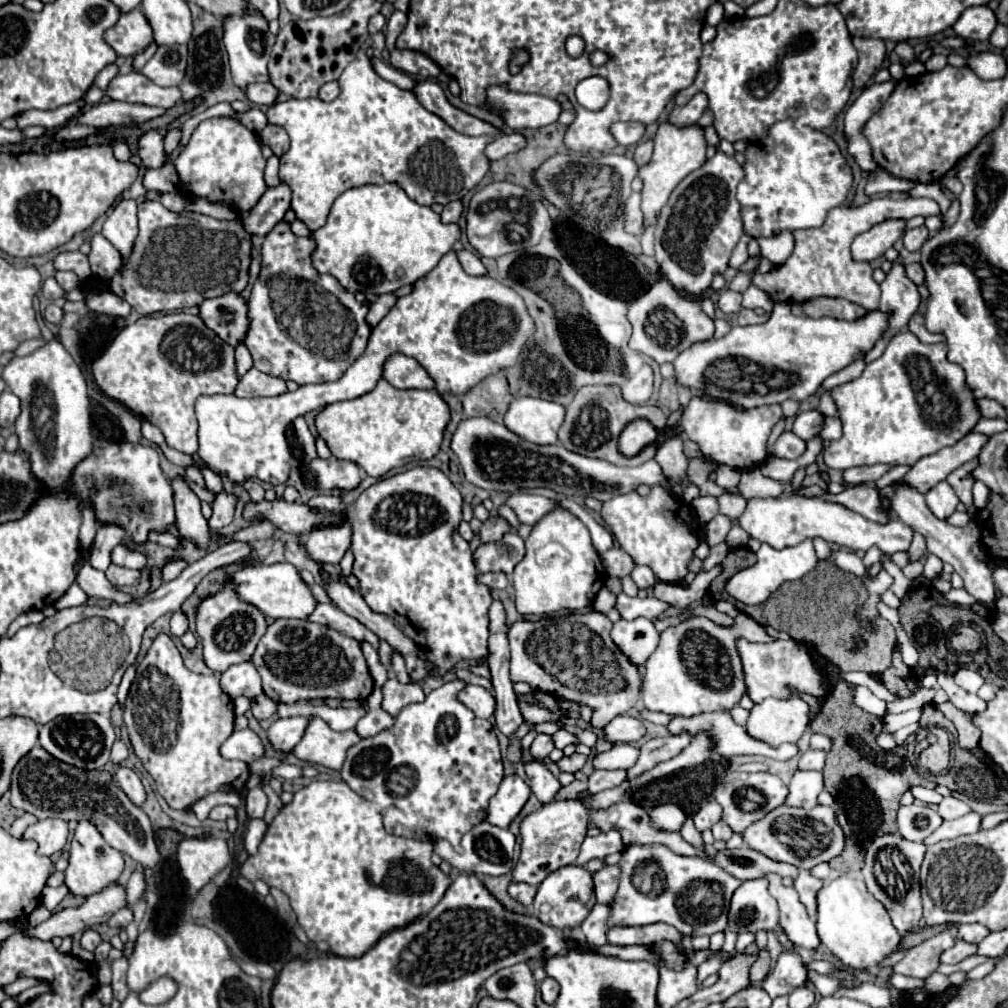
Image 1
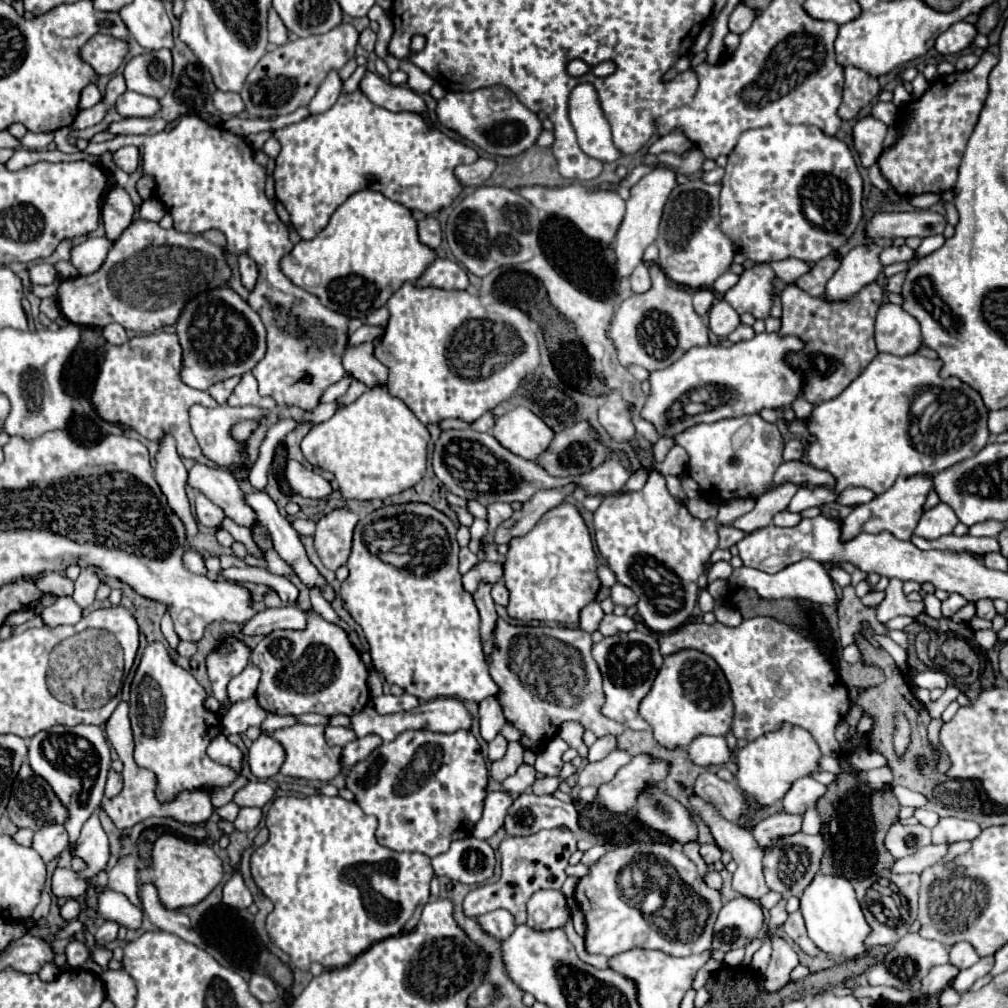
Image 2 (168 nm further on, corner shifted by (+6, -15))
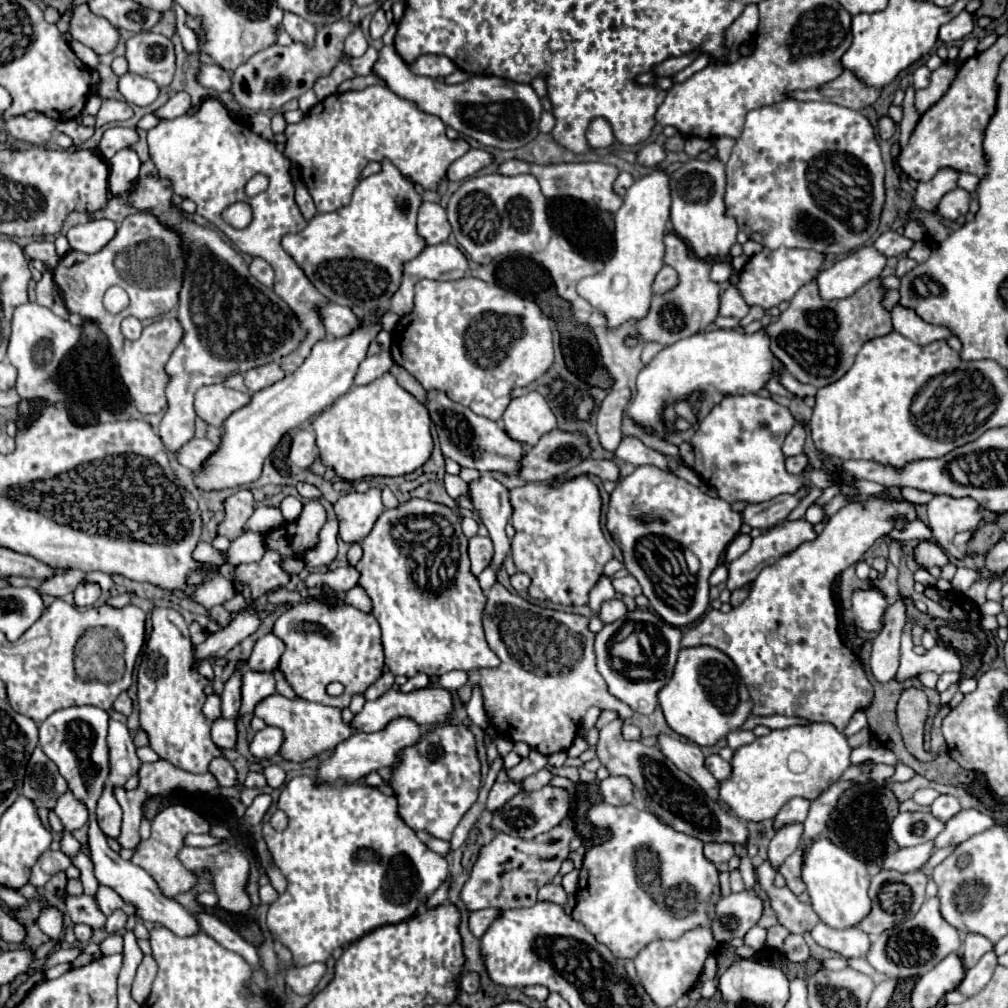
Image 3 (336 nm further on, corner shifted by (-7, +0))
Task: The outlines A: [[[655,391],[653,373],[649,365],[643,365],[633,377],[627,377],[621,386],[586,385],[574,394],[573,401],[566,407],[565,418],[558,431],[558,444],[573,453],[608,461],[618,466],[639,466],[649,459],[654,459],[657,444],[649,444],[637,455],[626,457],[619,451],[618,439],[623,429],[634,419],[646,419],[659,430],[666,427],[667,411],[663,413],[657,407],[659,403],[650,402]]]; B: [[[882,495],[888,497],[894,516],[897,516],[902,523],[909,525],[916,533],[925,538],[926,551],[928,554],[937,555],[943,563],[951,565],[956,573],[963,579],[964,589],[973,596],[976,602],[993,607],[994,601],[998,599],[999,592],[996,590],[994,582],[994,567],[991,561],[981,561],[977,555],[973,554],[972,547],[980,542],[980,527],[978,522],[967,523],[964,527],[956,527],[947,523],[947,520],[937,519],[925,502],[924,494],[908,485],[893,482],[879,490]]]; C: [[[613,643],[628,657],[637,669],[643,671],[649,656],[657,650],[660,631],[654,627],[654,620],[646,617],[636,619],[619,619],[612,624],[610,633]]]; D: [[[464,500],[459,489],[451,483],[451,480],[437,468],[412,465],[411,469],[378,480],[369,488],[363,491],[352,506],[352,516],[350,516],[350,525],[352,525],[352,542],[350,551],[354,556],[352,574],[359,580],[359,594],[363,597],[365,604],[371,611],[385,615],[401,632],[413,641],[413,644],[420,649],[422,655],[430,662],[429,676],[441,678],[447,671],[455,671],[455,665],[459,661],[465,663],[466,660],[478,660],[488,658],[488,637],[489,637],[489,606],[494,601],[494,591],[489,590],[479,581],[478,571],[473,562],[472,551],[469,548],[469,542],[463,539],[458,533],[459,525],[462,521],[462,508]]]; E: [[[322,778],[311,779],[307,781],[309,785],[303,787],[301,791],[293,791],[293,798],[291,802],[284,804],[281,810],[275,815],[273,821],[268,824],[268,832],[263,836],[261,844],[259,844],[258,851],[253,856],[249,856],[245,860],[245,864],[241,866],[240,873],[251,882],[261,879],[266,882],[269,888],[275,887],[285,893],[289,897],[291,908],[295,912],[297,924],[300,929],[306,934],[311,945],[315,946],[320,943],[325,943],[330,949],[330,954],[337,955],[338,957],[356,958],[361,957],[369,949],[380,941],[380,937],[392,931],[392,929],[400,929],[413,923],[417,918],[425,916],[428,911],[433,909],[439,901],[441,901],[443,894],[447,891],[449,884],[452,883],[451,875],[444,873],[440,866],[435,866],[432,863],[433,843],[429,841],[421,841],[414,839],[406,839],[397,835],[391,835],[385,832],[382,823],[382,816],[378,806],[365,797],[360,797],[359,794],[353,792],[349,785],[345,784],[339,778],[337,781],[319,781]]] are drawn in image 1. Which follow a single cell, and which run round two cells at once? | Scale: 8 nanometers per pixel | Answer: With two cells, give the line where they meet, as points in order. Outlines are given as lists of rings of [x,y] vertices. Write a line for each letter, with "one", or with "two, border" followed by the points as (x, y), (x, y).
A: two, border (620, 386), (620, 396), (624, 400), (632, 404), (649, 402)
B: one
C: one
D: one
E: one

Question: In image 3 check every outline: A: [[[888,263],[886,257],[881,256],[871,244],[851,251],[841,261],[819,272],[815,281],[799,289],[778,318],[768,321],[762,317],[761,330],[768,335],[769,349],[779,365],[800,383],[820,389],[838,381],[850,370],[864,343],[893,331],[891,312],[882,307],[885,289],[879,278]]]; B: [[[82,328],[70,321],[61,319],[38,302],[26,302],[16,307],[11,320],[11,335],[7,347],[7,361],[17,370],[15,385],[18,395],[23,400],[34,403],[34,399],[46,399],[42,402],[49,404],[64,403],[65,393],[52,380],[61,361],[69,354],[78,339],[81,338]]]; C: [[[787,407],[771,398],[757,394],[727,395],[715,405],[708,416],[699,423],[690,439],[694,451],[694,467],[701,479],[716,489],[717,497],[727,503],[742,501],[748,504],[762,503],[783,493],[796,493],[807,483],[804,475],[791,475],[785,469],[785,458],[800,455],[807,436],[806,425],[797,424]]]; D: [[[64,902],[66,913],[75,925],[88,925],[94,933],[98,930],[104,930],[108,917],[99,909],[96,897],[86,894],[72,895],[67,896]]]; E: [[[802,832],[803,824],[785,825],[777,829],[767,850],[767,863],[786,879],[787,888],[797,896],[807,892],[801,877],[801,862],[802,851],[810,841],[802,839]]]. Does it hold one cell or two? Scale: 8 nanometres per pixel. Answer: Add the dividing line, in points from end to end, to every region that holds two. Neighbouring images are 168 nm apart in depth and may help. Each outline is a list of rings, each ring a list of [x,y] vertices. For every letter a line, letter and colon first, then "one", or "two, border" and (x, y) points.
A: two, border (878, 278), (868, 280), (849, 296), (838, 299), (822, 298), (818, 294), (815, 281)
B: one
C: two, border (795, 422), (780, 445), (780, 452), (785, 457)
D: one
E: two, border (802, 839), (796, 850), (778, 867), (779, 871)

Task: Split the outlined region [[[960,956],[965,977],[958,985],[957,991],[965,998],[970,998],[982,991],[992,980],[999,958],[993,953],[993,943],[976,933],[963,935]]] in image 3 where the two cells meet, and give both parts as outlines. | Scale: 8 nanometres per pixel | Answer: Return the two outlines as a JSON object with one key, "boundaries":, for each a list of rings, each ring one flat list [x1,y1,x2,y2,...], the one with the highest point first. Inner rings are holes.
{"boundaries":[[[967,933,962,937,960,956,965,970,978,964,985,953,993,951,993,943,976,933]],[[993,951,985,953,978,961,978,964,965,970,965,977,958,985,957,991,964,995,965,998,977,995,992,980,998,962,999,958,996,953,993,953]]]}

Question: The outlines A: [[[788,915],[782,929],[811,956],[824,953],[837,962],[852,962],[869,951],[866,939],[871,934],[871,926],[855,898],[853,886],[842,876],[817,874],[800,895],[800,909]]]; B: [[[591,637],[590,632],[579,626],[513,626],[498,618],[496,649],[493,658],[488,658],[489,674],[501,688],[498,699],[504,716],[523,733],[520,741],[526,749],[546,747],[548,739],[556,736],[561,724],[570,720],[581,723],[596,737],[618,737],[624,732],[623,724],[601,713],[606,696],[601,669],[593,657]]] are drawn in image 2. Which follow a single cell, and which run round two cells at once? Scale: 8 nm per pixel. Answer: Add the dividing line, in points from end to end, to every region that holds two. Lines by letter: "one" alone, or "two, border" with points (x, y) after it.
A: two, border (800, 909), (807, 935), (820, 952)
B: one

